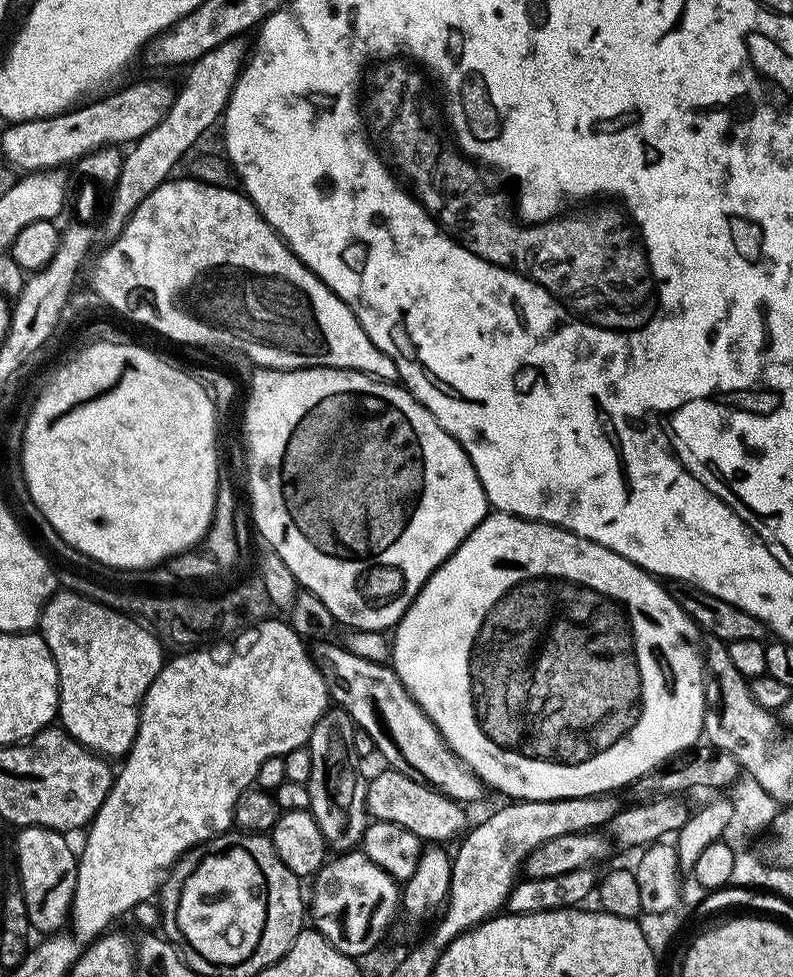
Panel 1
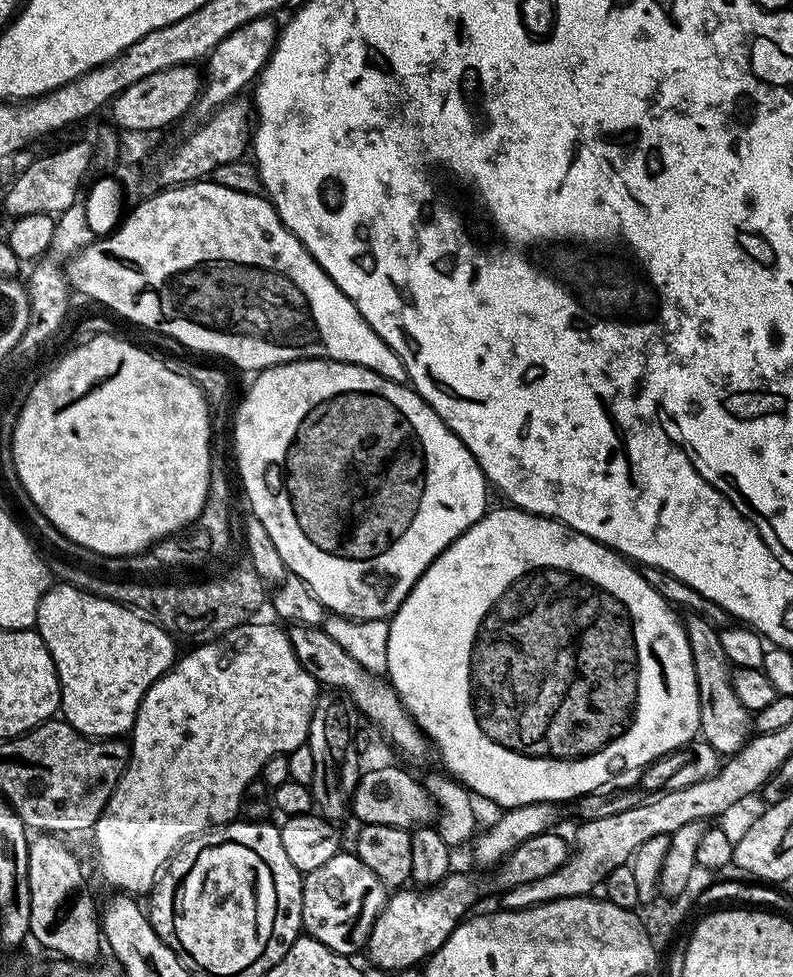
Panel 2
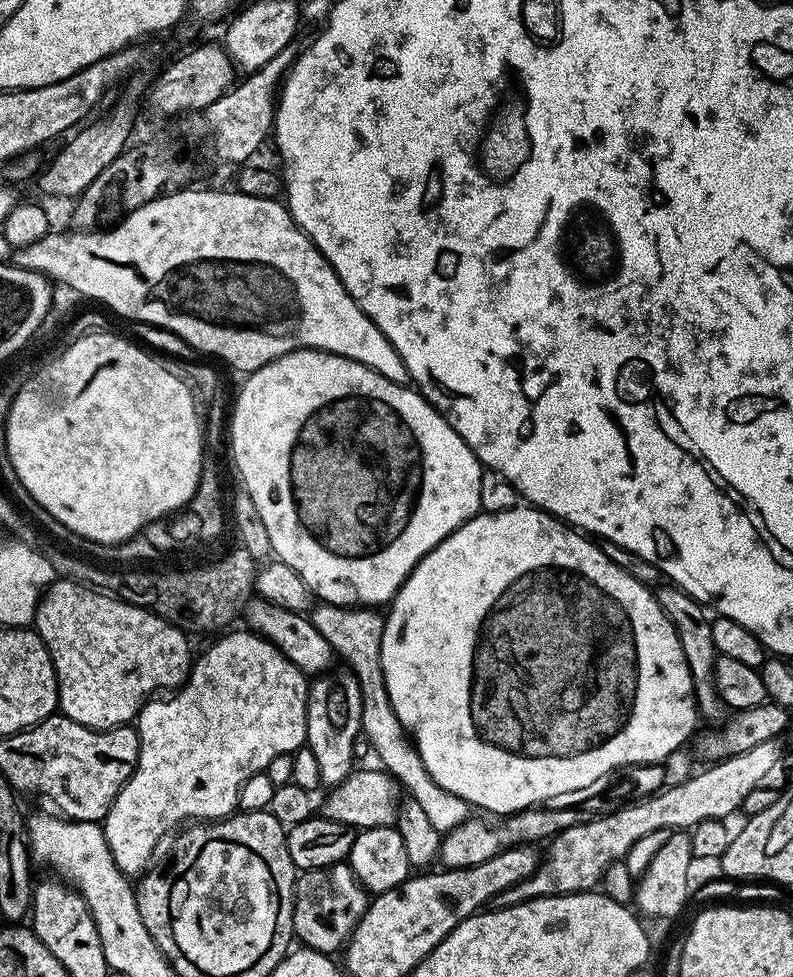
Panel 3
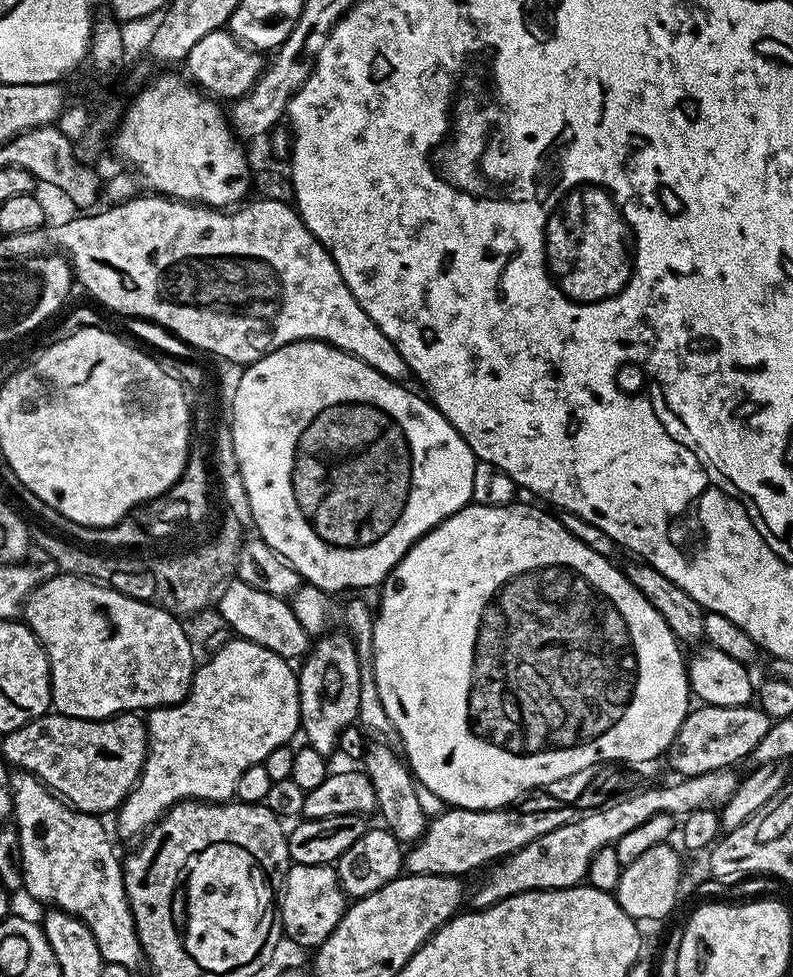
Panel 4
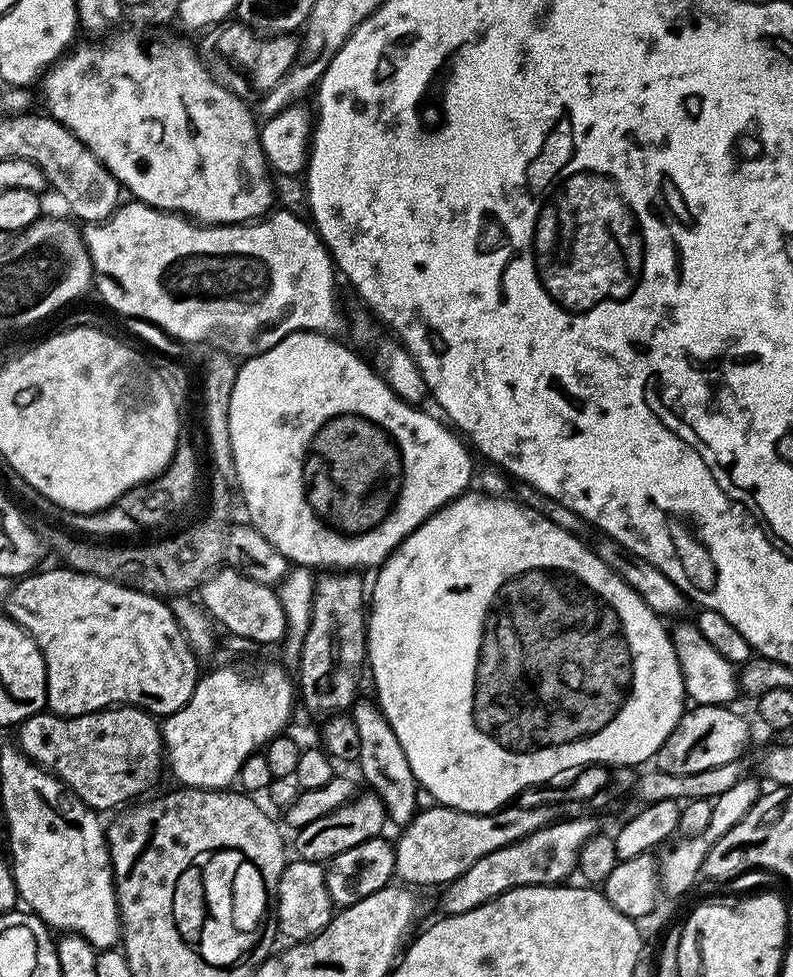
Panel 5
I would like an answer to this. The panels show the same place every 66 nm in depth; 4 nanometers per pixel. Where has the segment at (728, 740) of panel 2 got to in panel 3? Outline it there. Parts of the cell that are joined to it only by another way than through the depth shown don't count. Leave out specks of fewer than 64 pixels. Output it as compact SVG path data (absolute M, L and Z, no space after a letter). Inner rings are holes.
M665 586L657 587L654 595L660 607L663 608L667 614L668 621L675 626L676 633L678 634L678 642L686 654L688 669L692 672L692 690L696 693L699 715L703 717L703 719L705 716L706 719L712 720L708 722L719 721L721 717L725 715L726 705L724 701L720 699L720 694L716 690L714 665L718 659L718 653L714 646L712 620L706 611L705 605L699 604L693 596L688 596L681 588L675 586L664 587Z

